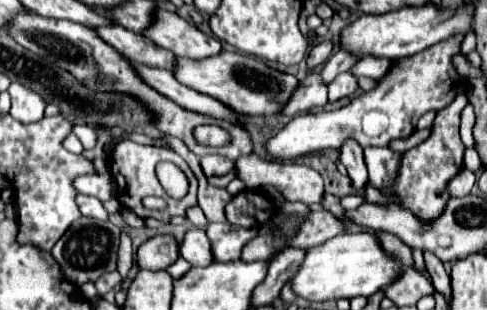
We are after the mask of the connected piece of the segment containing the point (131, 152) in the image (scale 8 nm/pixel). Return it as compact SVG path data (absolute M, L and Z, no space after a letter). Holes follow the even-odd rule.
M122 141L122 143L118 143L118 145L112 149L112 153L110 153L110 169L112 169L112 175L114 175L114 179L116 179L116 187L118 187L116 197L118 197L118 201L120 201L124 207L132 209L132 211L134 211L138 217L142 217L142 219L146 219L146 217L156 217L156 219L168 223L170 217L174 217L174 215L186 217L186 211L188 211L190 207L196 207L196 205L198 205L198 199L196 199L198 179L196 179L196 175L190 171L190 167L186 165L186 161L184 161L180 155L176 155L174 151L168 151L168 149L162 149L162 147L152 147L152 145L138 145L138 143L132 143L132 141ZM158 161L172 161L172 163L176 163L176 165L188 175L188 179L190 179L190 191L188 191L188 195L186 195L182 201L174 201L174 199L168 197L166 191L162 189L162 185L160 185L160 181L158 181L158 177L156 177L156 171L154 171ZM148 195L162 197L162 199L166 201L166 209L160 209L160 211L146 209L146 207L142 205L142 199L148 197Z

